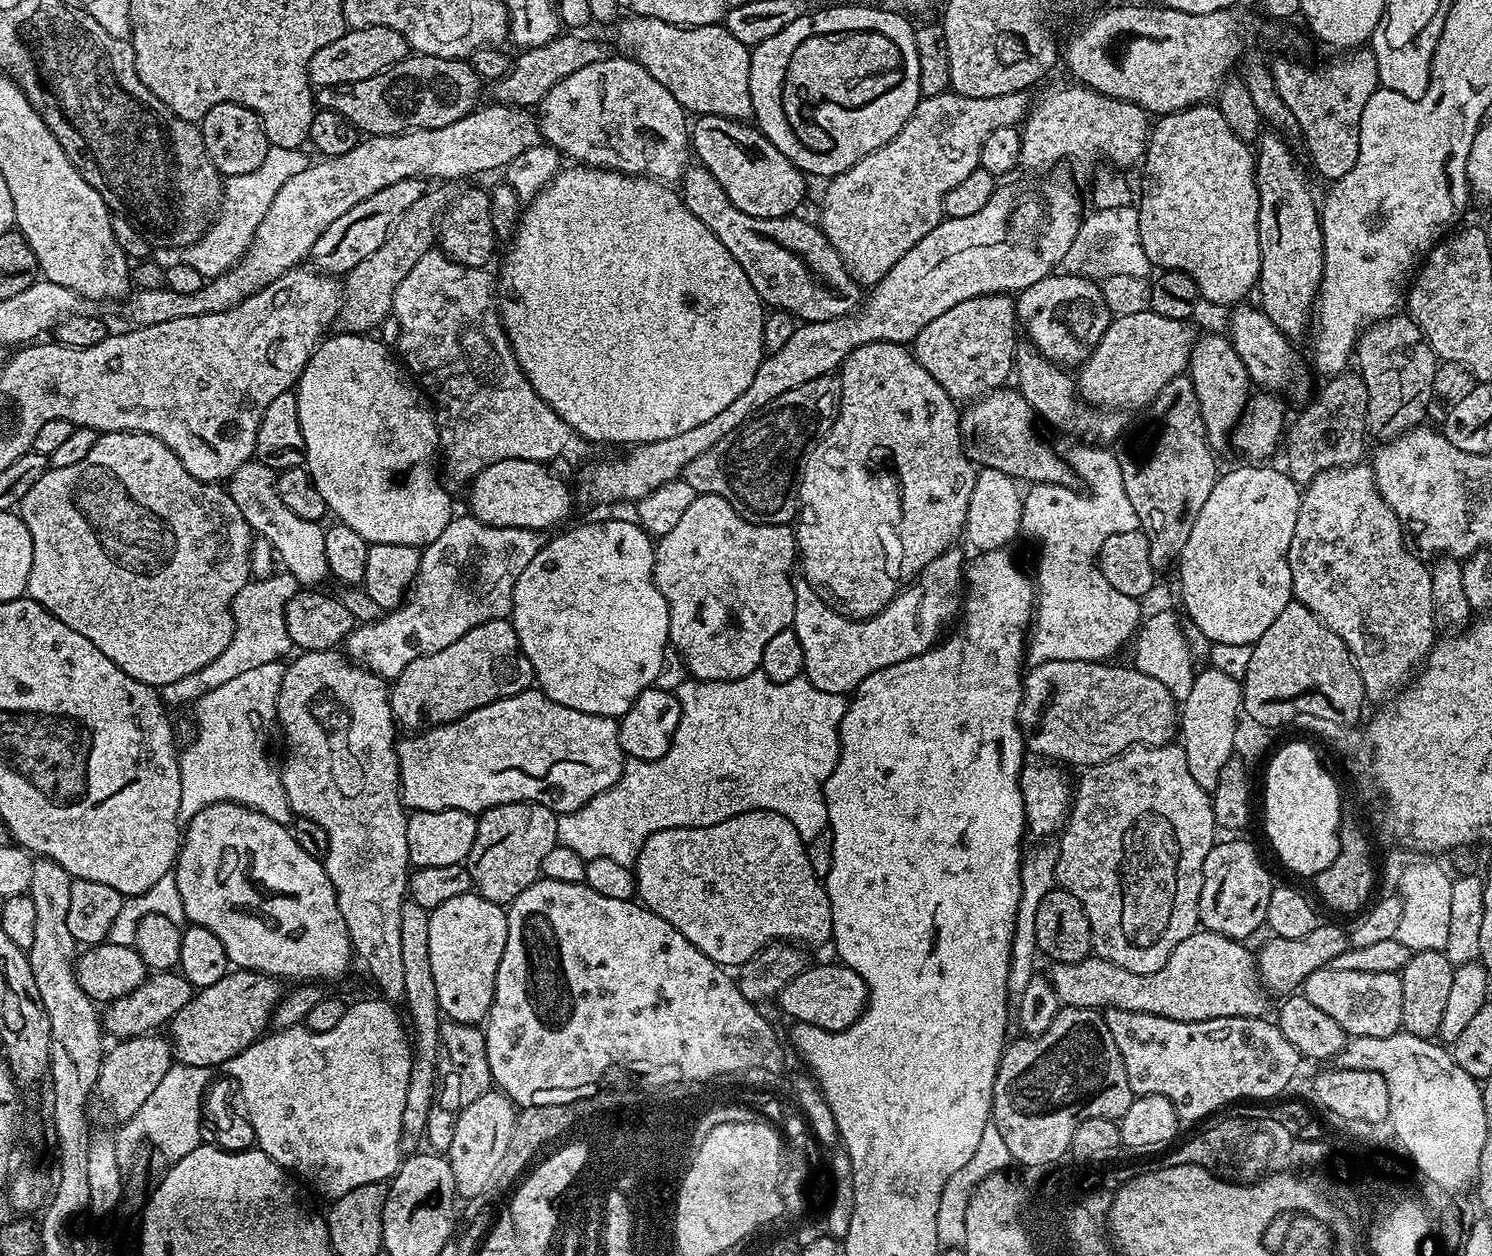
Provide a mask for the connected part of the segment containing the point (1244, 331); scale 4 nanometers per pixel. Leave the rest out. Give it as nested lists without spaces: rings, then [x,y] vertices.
[[[1241,302],[1231,309],[1232,317],[1228,320],[1227,335],[1232,341],[1234,350],[1238,350],[1238,358],[1242,358],[1242,366],[1246,366],[1248,379],[1257,389],[1265,393],[1281,394],[1288,392],[1292,400],[1307,401],[1313,395],[1312,376],[1309,365],[1292,349],[1293,341],[1266,318],[1264,309],[1259,306],[1251,308],[1248,302]]]

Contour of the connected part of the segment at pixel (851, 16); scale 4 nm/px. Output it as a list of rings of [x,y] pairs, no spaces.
[[[840,4],[837,8],[822,8],[813,10],[809,16],[798,18],[798,22],[790,22],[786,30],[778,30],[778,34],[766,38],[751,49],[750,98],[755,123],[769,142],[778,146],[778,150],[782,150],[782,154],[786,154],[786,158],[790,158],[790,162],[794,162],[794,166],[798,166],[801,172],[809,177],[831,178],[850,170],[850,166],[866,158],[866,154],[886,146],[886,142],[893,140],[898,130],[906,126],[922,97],[918,86],[918,50],[914,46],[914,24],[896,12],[887,12],[884,8],[867,8],[864,4]]]

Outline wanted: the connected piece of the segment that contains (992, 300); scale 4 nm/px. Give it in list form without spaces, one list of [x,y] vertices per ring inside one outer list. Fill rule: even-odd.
[[[994,292],[989,296],[966,298],[966,302],[958,302],[958,306],[950,306],[946,314],[938,314],[934,322],[926,322],[926,326],[922,326],[914,341],[916,361],[928,371],[930,378],[940,383],[942,390],[946,390],[946,394],[953,400],[971,402],[1009,383],[1014,372],[1018,347],[1016,324],[1018,328],[1016,302],[1011,295]]]

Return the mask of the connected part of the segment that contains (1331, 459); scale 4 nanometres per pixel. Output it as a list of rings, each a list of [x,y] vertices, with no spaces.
[[[1345,370],[1323,381],[1324,389],[1317,391],[1296,421],[1291,421],[1286,432],[1286,448],[1288,444],[1288,465],[1286,471],[1294,483],[1307,486],[1318,475],[1331,468],[1346,468],[1350,464],[1361,463],[1364,452],[1364,439],[1369,439],[1368,430],[1368,391],[1366,382],[1359,371]]]

